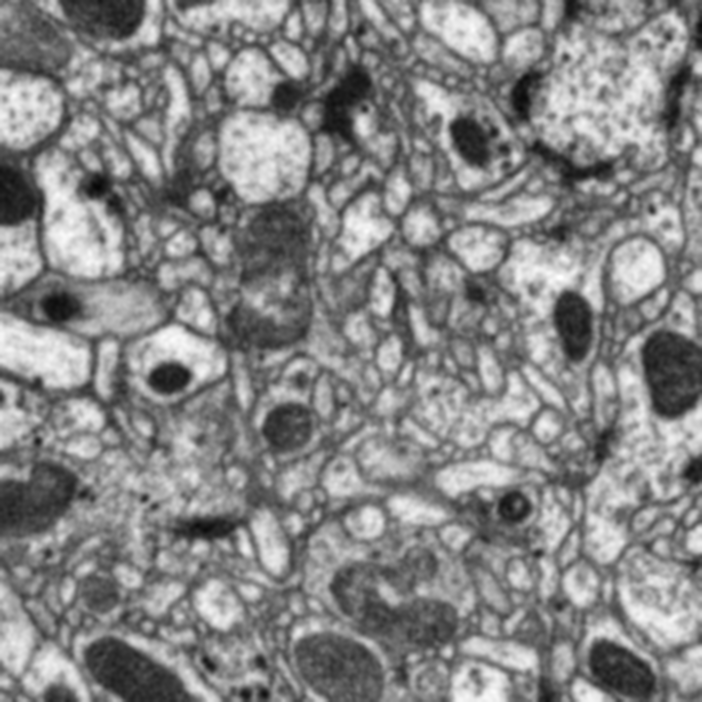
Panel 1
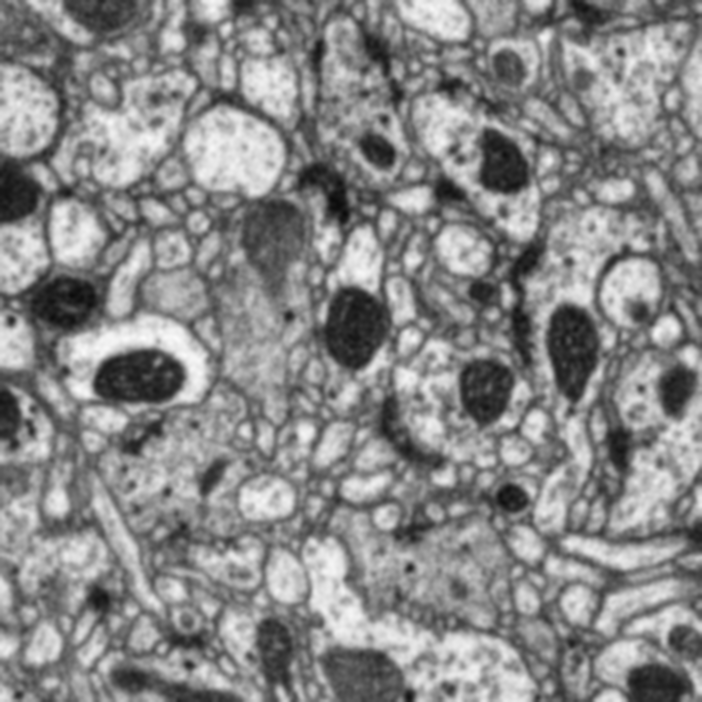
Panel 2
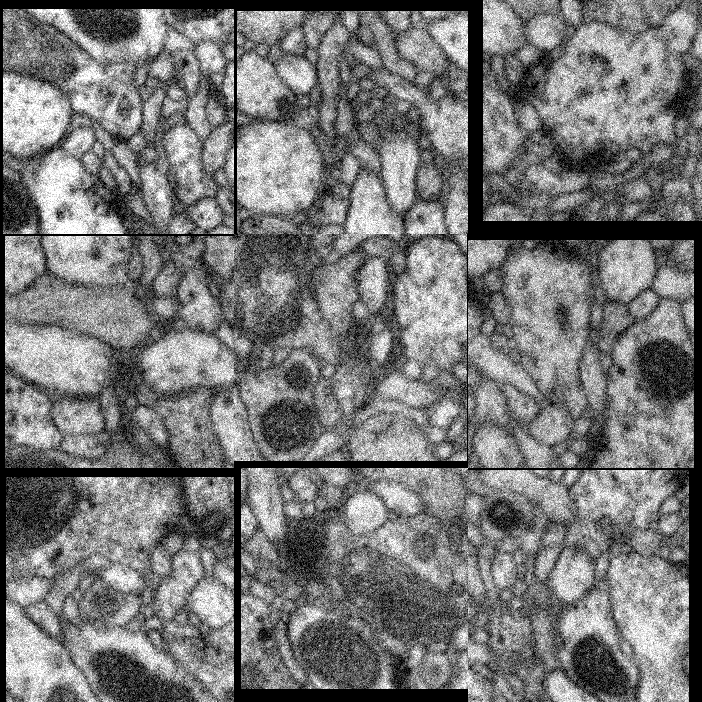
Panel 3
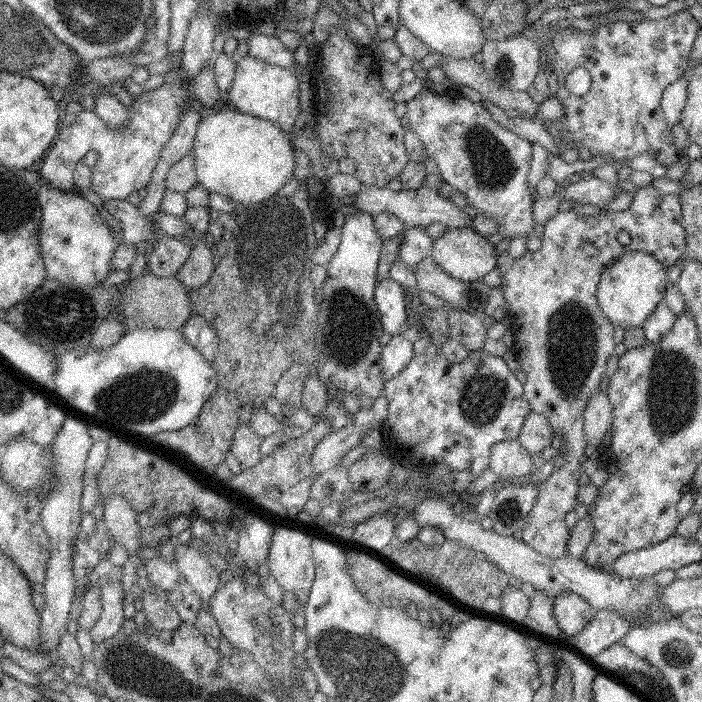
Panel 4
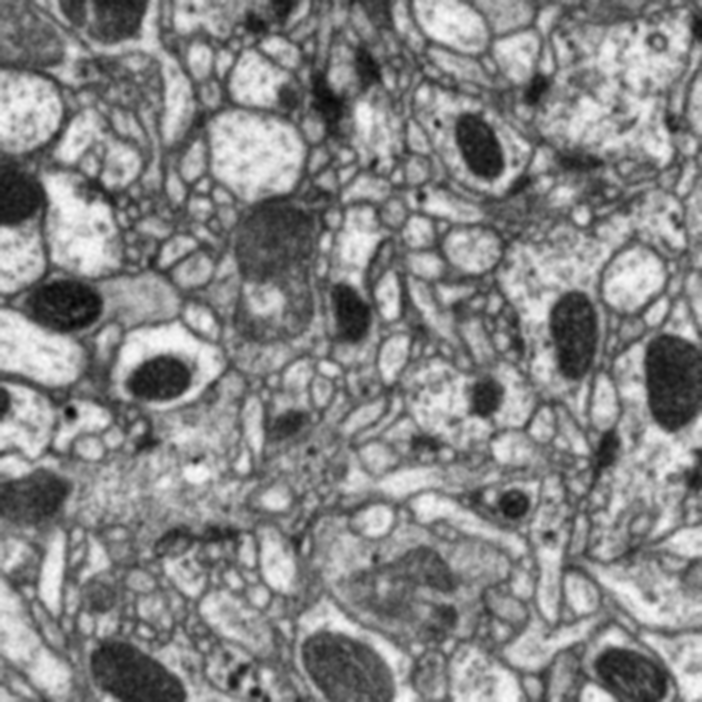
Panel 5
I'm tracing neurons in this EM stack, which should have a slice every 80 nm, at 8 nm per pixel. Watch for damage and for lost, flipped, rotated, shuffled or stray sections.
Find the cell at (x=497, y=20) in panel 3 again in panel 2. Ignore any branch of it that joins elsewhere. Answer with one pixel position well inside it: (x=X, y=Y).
(x=428, y=8)

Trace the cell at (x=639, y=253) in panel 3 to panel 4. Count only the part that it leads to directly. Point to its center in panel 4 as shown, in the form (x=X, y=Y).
(x=628, y=289)

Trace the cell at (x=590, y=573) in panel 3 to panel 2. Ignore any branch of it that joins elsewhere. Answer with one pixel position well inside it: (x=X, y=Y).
(x=578, y=604)

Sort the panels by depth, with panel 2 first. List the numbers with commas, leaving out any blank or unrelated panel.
2, 4, 5, 1, 3

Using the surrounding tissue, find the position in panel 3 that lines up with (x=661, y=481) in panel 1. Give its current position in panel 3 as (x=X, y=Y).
(x=647, y=482)

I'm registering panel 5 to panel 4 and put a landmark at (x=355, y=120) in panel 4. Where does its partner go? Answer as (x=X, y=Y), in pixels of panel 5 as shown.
(x=358, y=115)

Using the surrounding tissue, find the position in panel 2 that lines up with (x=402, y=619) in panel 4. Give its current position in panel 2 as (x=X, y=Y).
(x=395, y=632)

